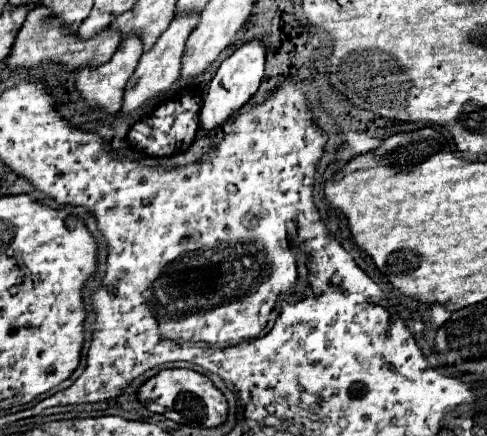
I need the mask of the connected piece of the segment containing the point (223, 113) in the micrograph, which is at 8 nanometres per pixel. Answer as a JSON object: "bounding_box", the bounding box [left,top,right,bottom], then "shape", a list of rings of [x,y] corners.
{"bounding_box":[200,40,266,132],"shape":[[[250,40],[242,44],[238,50],[234,50],[232,56],[228,56],[212,82],[208,84],[208,90],[202,98],[202,110],[200,110],[200,126],[204,132],[210,132],[224,124],[240,106],[244,106],[250,96],[258,90],[262,76],[264,76],[264,62],[266,62],[266,44],[262,40]]]}

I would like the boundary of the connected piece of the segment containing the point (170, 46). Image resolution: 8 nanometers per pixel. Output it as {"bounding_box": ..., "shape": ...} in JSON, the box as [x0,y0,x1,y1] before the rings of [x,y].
{"bounding_box":[122,12,200,114],"shape":[[[190,12],[190,14],[180,14],[172,20],[168,30],[156,40],[156,44],[146,50],[140,58],[140,64],[128,82],[128,88],[124,92],[124,104],[122,104],[122,114],[130,114],[136,108],[140,108],[146,100],[160,96],[160,92],[166,92],[178,78],[180,78],[180,68],[182,68],[182,56],[186,50],[186,40],[192,34],[192,28],[200,22],[200,12]]]}

